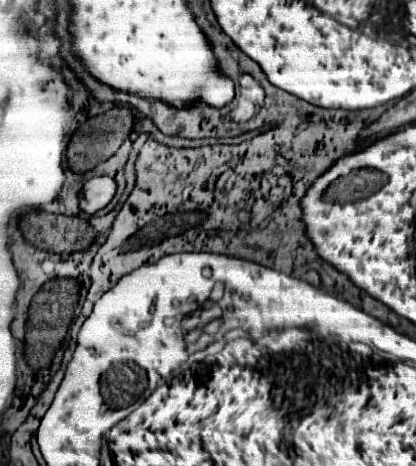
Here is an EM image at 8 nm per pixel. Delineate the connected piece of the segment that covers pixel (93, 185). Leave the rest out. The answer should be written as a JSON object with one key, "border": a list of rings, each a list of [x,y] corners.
{"border":[[[99,175],[99,177],[91,177],[81,191],[81,211],[93,215],[97,211],[101,211],[105,205],[109,205],[113,201],[117,193],[117,181],[109,175]]]}

